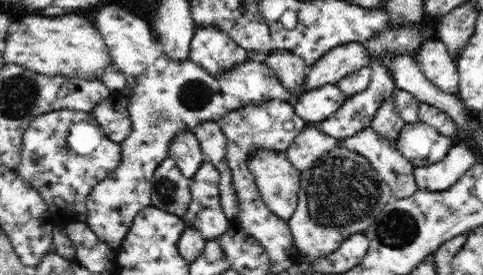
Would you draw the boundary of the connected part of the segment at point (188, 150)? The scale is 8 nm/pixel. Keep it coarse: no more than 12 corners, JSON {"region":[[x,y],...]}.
{"region":[[193,130],[172,138],[168,155],[188,179],[206,160]]}

